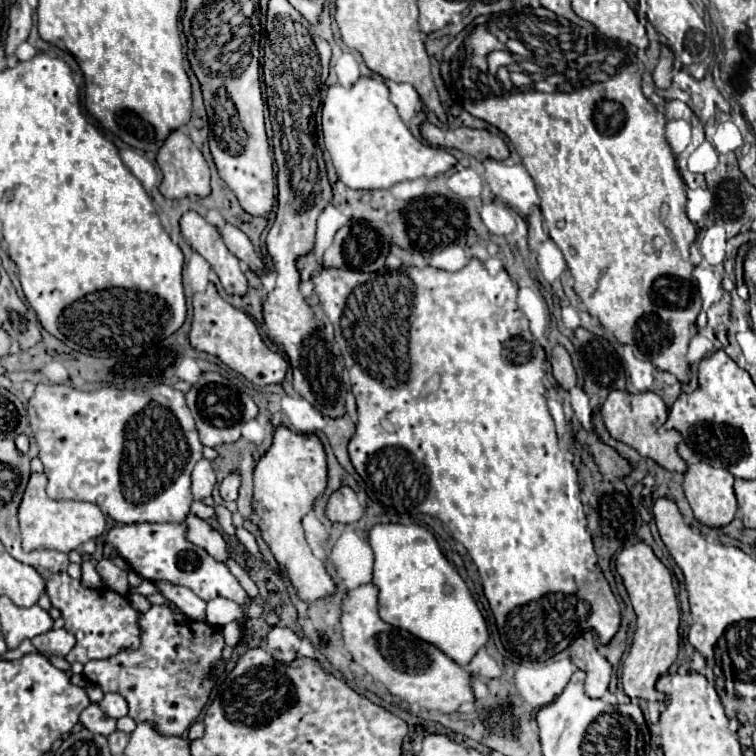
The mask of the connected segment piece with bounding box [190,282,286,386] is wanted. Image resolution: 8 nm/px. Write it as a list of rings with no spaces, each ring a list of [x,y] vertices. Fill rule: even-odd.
[[[212,282],[208,284],[206,292],[194,294],[194,304],[192,304],[192,306],[194,306],[194,320],[192,320],[192,330],[190,330],[190,346],[192,346],[194,350],[200,350],[200,352],[206,352],[206,354],[216,356],[216,358],[218,358],[220,362],[224,362],[230,370],[242,374],[246,380],[250,380],[250,382],[256,384],[256,386],[280,384],[280,382],[284,380],[284,376],[286,376],[286,362],[284,362],[284,358],[282,358],[278,352],[272,352],[272,350],[264,344],[264,340],[262,340],[262,336],[260,336],[256,324],[252,322],[252,318],[250,318],[248,314],[244,314],[242,310],[230,306],[228,302],[224,302],[224,300],[220,298],[220,294],[216,292],[216,286],[214,286]]]

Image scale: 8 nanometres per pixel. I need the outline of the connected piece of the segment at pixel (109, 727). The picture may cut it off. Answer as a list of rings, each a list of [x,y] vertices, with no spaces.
[[[90,704],[88,708],[82,710],[80,714],[80,724],[82,728],[94,732],[94,734],[102,734],[102,736],[108,736],[116,730],[116,720],[114,718],[108,718],[98,704]]]

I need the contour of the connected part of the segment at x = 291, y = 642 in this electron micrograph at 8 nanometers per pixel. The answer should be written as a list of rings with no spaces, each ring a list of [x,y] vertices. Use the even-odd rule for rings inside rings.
[[[272,626],[266,642],[270,654],[278,662],[292,662],[300,650],[300,636],[294,634],[290,628],[282,628],[282,626]]]

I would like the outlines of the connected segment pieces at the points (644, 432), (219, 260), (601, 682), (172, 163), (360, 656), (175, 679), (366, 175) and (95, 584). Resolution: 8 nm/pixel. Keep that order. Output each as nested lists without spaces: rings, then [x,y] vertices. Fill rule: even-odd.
[[[612,390],[608,394],[608,398],[602,404],[602,420],[604,426],[608,430],[608,434],[624,444],[628,444],[630,448],[634,448],[636,452],[640,452],[642,456],[658,462],[660,466],[664,466],[666,470],[674,470],[674,472],[686,472],[686,462],[678,456],[676,450],[660,450],[660,438],[658,438],[658,428],[664,426],[666,422],[666,414],[668,408],[662,402],[662,398],[654,392],[640,392],[640,394],[632,394],[626,390]]]
[[[186,212],[180,220],[180,226],[188,244],[210,262],[224,290],[228,294],[244,296],[248,292],[248,280],[240,270],[238,258],[224,246],[216,226],[208,224],[198,212]]]
[[[592,636],[578,638],[576,644],[572,644],[570,660],[586,672],[586,696],[588,698],[602,698],[608,690],[612,666],[610,662],[596,650]]]
[[[176,130],[168,136],[168,142],[158,152],[158,166],[164,174],[164,180],[160,184],[160,192],[166,198],[186,198],[186,196],[208,196],[210,194],[210,168],[204,160],[202,152],[194,146],[188,134]]]
[[[362,584],[346,594],[342,608],[342,638],[346,650],[376,682],[382,682],[390,694],[408,704],[418,704],[426,710],[442,710],[452,714],[460,704],[472,702],[470,674],[450,660],[436,646],[412,636],[406,630],[388,626],[378,616],[378,590],[374,584]]]
[[[156,604],[140,616],[140,628],[142,646],[136,652],[122,650],[108,660],[88,662],[82,674],[88,682],[98,684],[104,694],[120,694],[128,702],[128,716],[134,722],[152,722],[160,736],[184,736],[208,702],[214,678],[224,672],[220,664],[224,636],[206,622],[176,624],[170,608]],[[208,674],[214,678],[208,680]]]
[[[360,78],[350,88],[330,86],[324,106],[322,106],[322,132],[324,132],[324,142],[326,142],[326,150],[332,158],[332,164],[336,168],[340,180],[348,188],[386,190],[386,188],[392,188],[396,182],[418,180],[422,176],[434,178],[438,174],[448,172],[456,164],[456,158],[452,154],[448,154],[444,148],[426,146],[412,136],[408,126],[400,120],[396,106],[390,102],[388,86],[378,78]]]
[[[84,560],[84,562],[82,562],[82,582],[84,582],[84,586],[88,586],[88,588],[102,588],[102,586],[104,586],[104,580],[102,580],[102,576],[98,574],[96,564],[94,564],[92,560]]]

